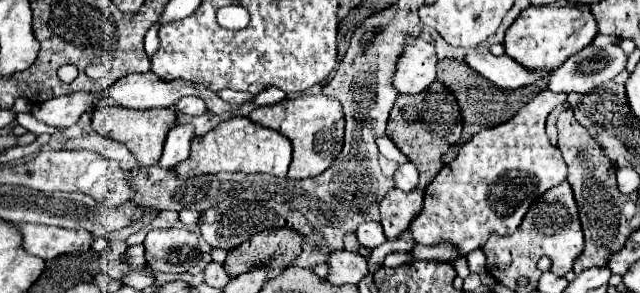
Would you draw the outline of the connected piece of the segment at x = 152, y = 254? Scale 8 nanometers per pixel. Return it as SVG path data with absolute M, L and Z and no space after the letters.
M185 227L151 231L145 237L145 257L153 273L185 273L201 259L199 237Z

